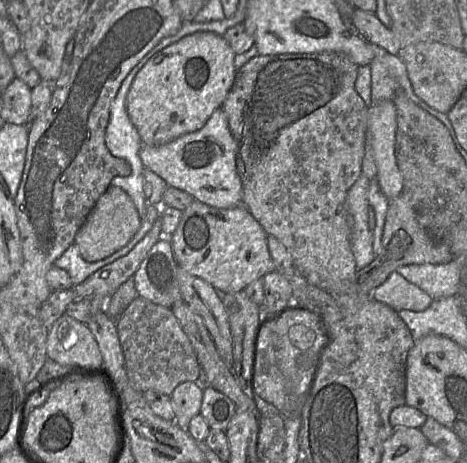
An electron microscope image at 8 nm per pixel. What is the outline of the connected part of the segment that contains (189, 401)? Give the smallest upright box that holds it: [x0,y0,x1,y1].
[171,382,203,430]

